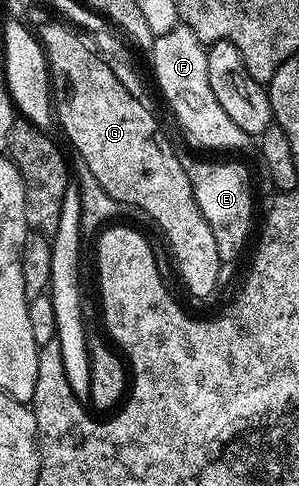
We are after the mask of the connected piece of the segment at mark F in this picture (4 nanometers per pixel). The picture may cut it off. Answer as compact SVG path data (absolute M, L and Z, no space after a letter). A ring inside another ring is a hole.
M178 25L171 29L171 33L163 33L156 36L151 48L153 54L153 75L157 78L157 87L161 90L161 95L165 98L167 106L173 110L173 115L177 118L179 126L185 130L185 135L197 147L202 147L205 151L237 151L240 147L245 147L251 143L251 136L243 133L231 117L227 117L223 105L219 105L218 98L215 97L214 90L211 89L211 81L207 79L207 47L195 37L191 28Z

